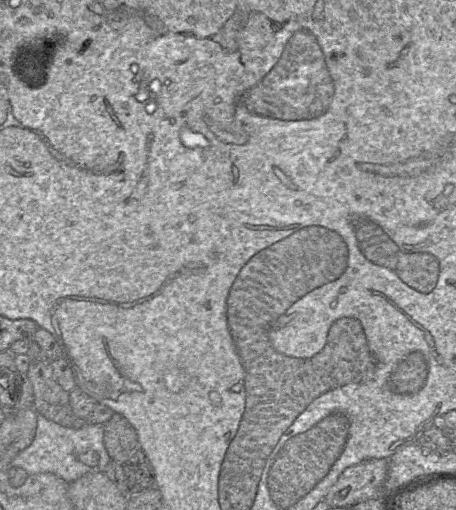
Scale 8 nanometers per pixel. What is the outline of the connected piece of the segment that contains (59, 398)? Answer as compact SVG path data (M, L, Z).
M32 360L27 377L33 388L33 408L38 415L67 428L80 428L85 420L76 417L72 411L69 393L57 383L51 366L52 361Z

